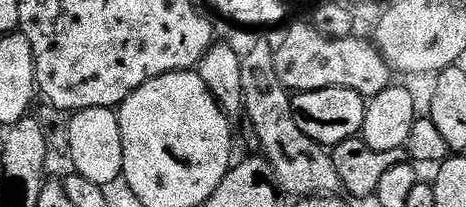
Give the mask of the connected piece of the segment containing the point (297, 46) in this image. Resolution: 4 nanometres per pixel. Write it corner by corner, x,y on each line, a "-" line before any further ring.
308,22
297,23
285,35
285,40
275,47
275,70
279,81
290,93
318,91
319,89
351,89
355,93
372,97
383,93
394,82
395,75
386,59
368,38
328,39
321,36

